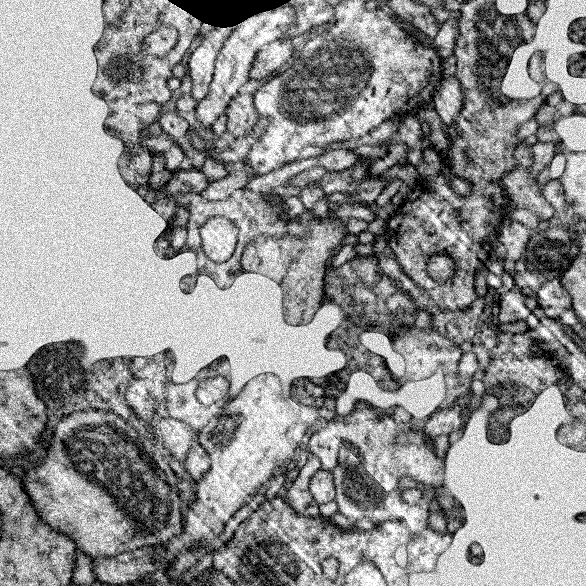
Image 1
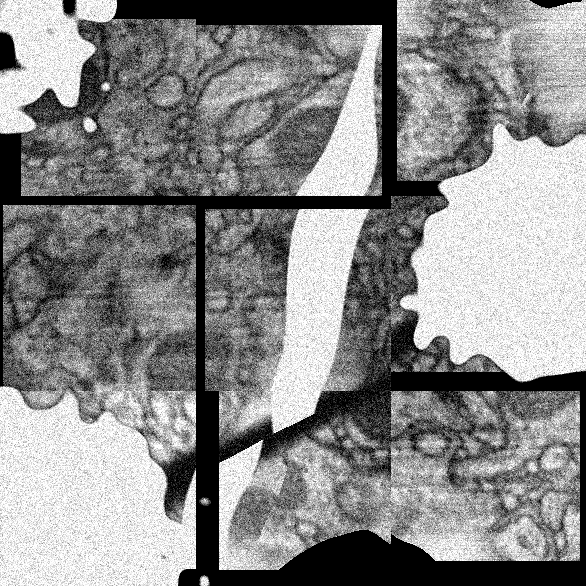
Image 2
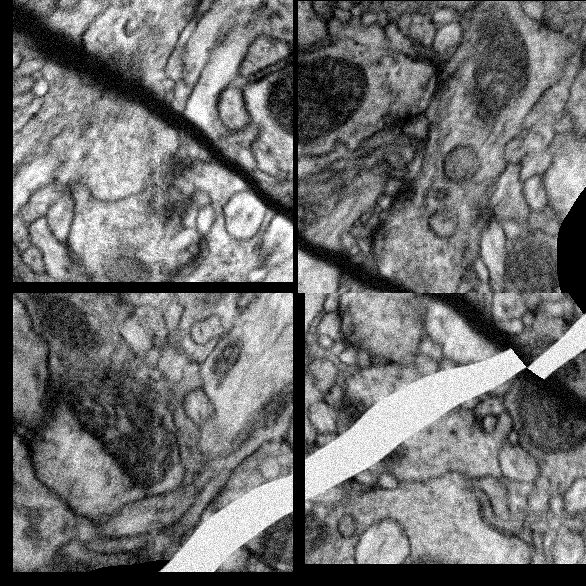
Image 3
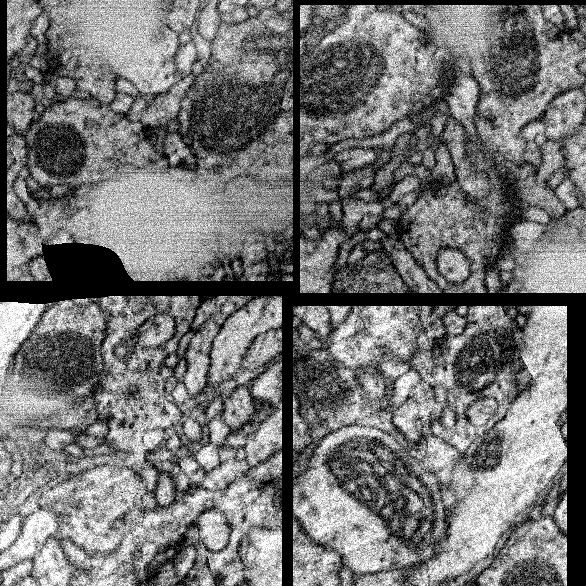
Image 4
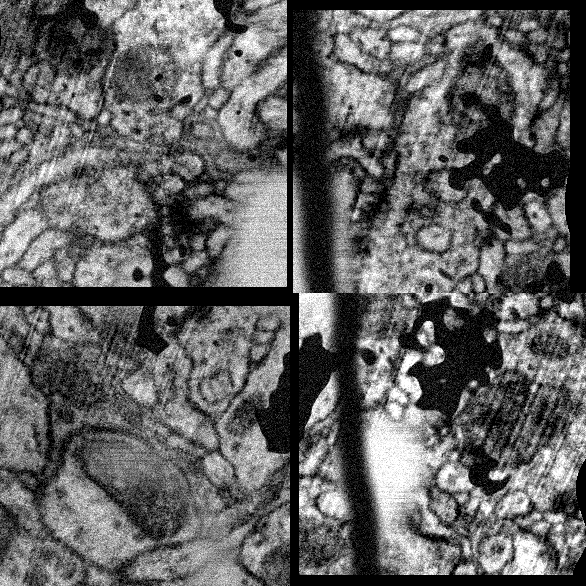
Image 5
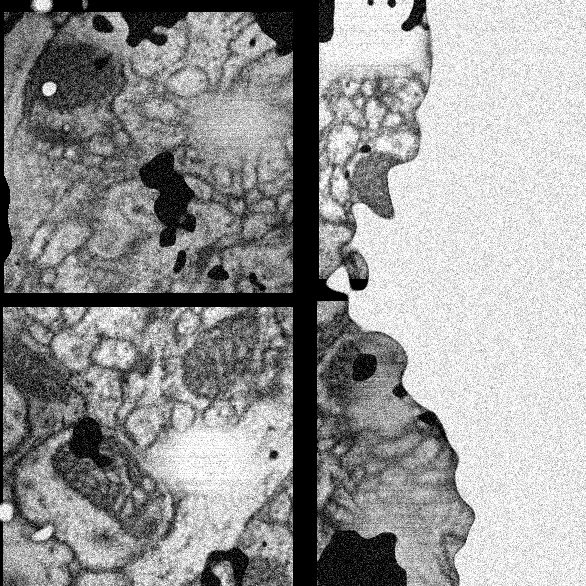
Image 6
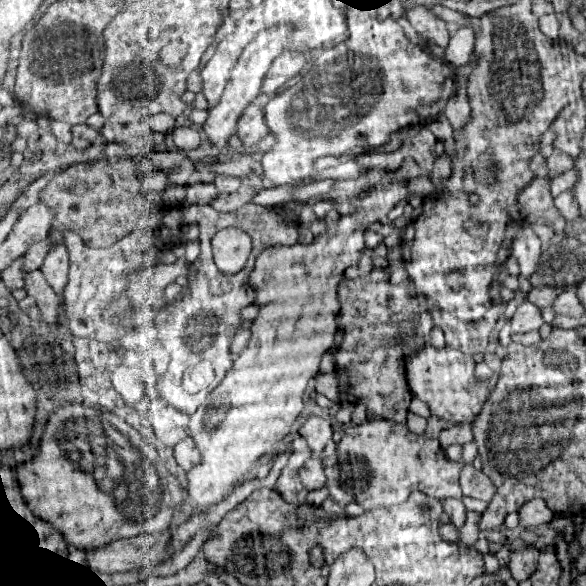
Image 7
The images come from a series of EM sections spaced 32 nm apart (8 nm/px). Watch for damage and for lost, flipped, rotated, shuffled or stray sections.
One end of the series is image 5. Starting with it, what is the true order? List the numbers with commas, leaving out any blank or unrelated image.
5, 3, 7, 1, 4, 2, 6

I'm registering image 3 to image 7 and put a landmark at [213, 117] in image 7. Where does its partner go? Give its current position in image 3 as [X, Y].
[193, 102]

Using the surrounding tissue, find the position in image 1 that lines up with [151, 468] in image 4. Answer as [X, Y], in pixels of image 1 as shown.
[145, 143]

